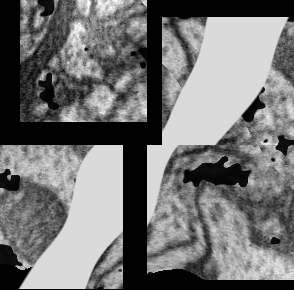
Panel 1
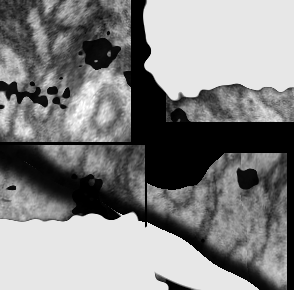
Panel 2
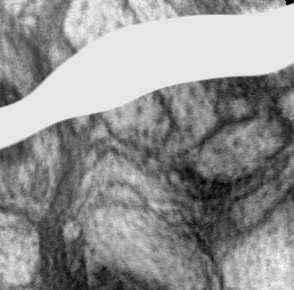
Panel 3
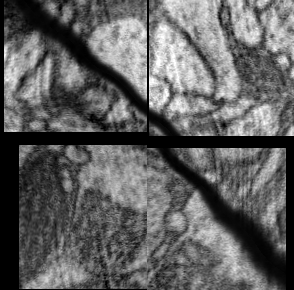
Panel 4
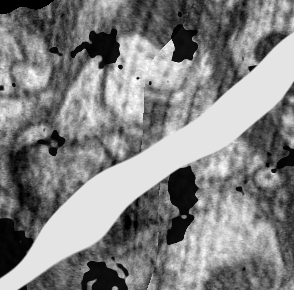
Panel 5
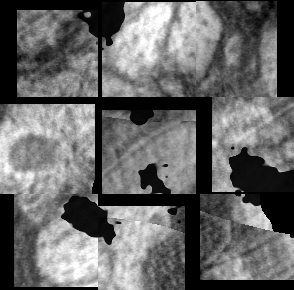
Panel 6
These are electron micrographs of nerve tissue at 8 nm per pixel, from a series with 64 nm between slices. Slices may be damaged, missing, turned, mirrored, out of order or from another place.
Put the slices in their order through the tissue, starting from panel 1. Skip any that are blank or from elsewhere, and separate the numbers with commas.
1, 5, 6, 3, 2, 4

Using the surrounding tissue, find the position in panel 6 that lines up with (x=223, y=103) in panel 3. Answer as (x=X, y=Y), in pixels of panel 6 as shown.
(x=110, y=51)

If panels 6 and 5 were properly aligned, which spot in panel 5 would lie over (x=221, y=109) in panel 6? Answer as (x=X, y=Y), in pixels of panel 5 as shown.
(x=166, y=123)

